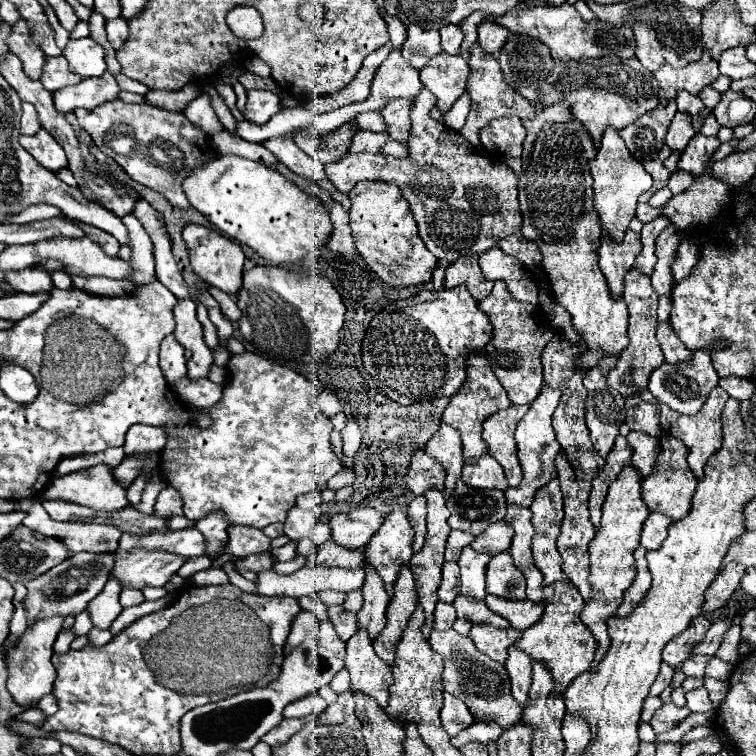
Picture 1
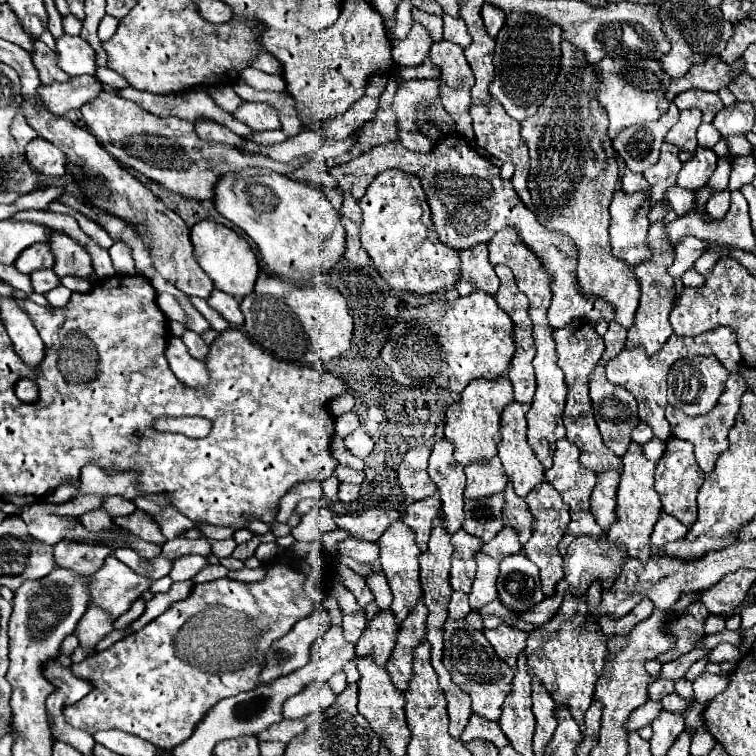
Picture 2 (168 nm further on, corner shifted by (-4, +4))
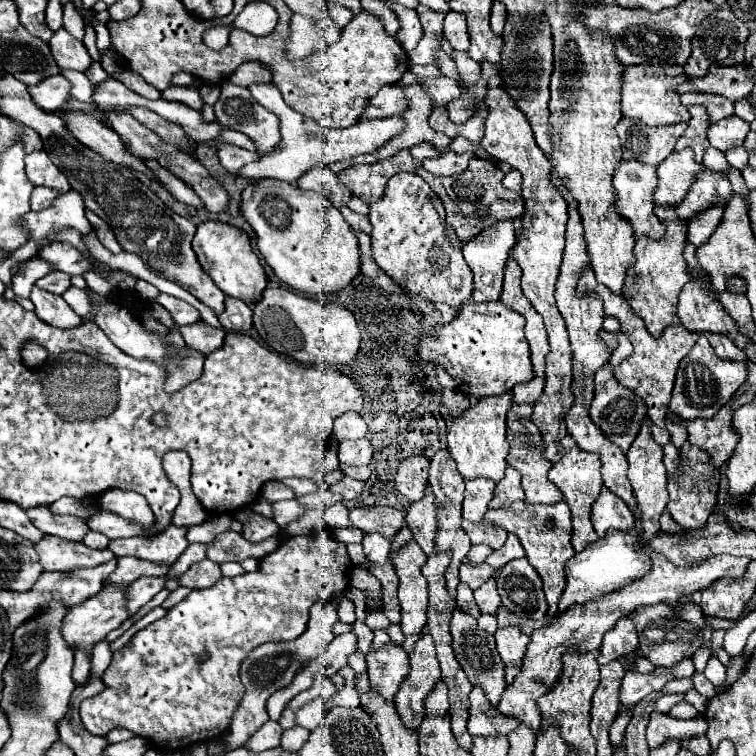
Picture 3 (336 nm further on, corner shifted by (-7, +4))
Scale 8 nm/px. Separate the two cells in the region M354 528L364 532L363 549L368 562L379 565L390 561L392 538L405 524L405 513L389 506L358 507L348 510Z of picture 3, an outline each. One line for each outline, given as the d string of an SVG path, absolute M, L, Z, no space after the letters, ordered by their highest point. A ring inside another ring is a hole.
M389 506L358 507L348 510L349 521L364 534L376 533L392 541L405 524L405 513Z
M369 533L363 536L363 549L365 559L368 562L379 565L387 564L390 561L390 550L392 541L381 536L381 534Z

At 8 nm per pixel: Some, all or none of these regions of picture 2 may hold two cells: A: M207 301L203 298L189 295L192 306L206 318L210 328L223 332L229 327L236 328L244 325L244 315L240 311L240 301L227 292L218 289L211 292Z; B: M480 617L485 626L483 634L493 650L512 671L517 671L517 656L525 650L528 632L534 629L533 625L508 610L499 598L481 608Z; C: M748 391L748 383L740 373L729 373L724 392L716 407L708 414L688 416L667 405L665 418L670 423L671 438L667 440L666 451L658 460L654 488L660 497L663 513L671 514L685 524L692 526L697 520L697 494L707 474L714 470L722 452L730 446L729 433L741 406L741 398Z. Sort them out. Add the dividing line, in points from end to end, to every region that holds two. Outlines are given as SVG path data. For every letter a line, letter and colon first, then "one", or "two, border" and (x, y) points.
A: two, border (207, 300), (207, 303), (229, 326)
B: two, border (485, 629), (493, 628), (504, 622), (527, 632)
C: two, border (672, 435), (683, 438), (692, 444), (695, 461), (706, 475)

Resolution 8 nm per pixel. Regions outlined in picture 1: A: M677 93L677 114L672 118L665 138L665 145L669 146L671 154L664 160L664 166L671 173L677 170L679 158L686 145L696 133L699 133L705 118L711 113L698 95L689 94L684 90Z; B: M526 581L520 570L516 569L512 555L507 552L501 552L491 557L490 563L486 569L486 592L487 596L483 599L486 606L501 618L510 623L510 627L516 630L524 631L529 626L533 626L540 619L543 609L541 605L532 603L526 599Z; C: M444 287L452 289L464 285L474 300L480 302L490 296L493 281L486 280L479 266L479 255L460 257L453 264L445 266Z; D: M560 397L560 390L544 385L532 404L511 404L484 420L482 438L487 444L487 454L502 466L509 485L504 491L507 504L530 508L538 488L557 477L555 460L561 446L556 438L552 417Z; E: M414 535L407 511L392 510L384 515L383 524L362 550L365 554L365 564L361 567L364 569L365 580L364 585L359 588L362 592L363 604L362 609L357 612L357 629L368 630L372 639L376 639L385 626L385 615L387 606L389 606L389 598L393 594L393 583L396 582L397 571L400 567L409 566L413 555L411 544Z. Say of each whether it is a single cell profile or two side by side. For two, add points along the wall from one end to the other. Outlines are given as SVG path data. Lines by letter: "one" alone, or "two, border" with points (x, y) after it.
A: two, border (677, 111), (684, 111), (690, 116), (691, 125), (697, 132)
B: two, border (487, 594), (492, 593), (507, 599), (525, 599)
C: one
D: two, border (529, 405), (514, 430), (517, 460), (522, 477), (516, 486), (509, 487)
E: two, border (365, 561), (375, 569), (390, 595)

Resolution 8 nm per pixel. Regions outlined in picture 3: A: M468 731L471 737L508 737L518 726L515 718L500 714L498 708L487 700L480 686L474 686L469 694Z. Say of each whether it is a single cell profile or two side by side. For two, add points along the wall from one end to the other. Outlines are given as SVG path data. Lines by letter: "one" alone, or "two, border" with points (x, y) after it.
A: one

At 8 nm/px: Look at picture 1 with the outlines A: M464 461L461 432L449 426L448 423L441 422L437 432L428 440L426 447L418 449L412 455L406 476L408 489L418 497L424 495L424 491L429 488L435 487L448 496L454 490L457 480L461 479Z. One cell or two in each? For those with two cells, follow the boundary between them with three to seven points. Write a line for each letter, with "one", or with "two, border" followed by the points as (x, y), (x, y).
A: two, border (422, 449), (435, 457), (444, 468), (446, 472), (444, 478), (445, 492)

